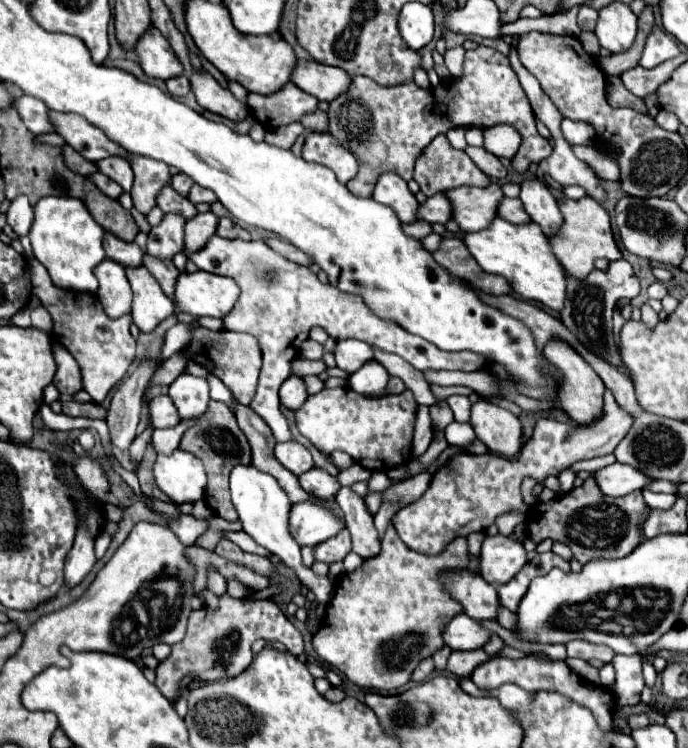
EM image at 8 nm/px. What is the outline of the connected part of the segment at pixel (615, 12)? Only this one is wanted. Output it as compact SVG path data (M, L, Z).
M609 3L599 9L599 19L595 27L595 35L601 47L611 53L621 53L631 47L637 33L637 15L625 3Z

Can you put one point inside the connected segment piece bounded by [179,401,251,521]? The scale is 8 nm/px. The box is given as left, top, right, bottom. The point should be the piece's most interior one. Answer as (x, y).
(216, 439)

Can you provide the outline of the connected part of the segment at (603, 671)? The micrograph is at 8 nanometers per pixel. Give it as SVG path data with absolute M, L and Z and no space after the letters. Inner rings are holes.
M607 663L599 669L599 676L601 686L605 687L605 689L611 689L615 684L615 669L613 669L611 663Z

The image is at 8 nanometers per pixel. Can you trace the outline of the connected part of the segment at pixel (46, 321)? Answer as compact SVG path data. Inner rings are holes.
M35 307L35 309L31 309L31 325L33 327L37 327L37 329L43 329L43 331L49 331L51 329L51 325L53 325L53 321L51 321L51 315L47 313L47 309L45 307Z

